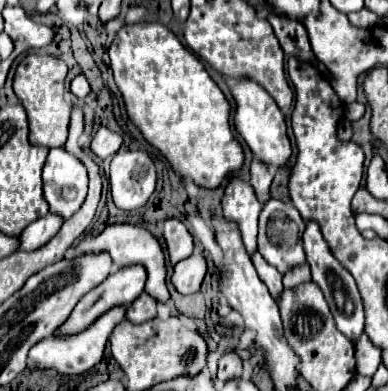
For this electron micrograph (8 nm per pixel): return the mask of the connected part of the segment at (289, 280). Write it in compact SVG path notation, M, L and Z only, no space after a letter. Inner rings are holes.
M307 262L301 264L301 268L291 268L291 270L283 276L285 288L293 288L293 286L297 286L297 284L301 284L301 282L307 282L307 280L311 280L311 272L309 272Z

